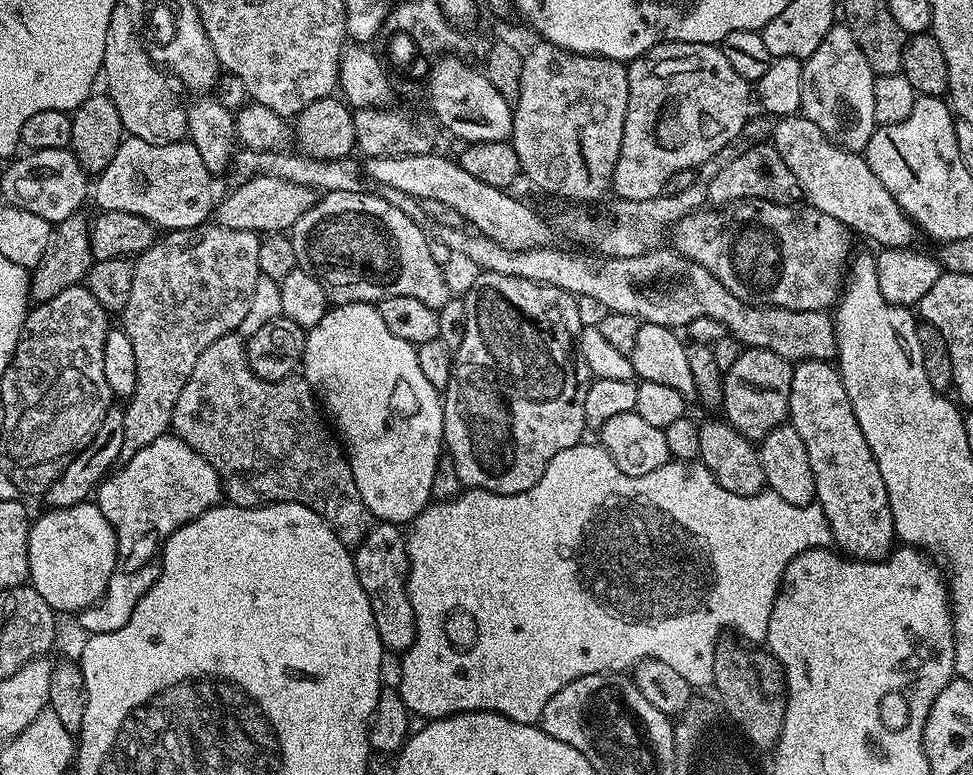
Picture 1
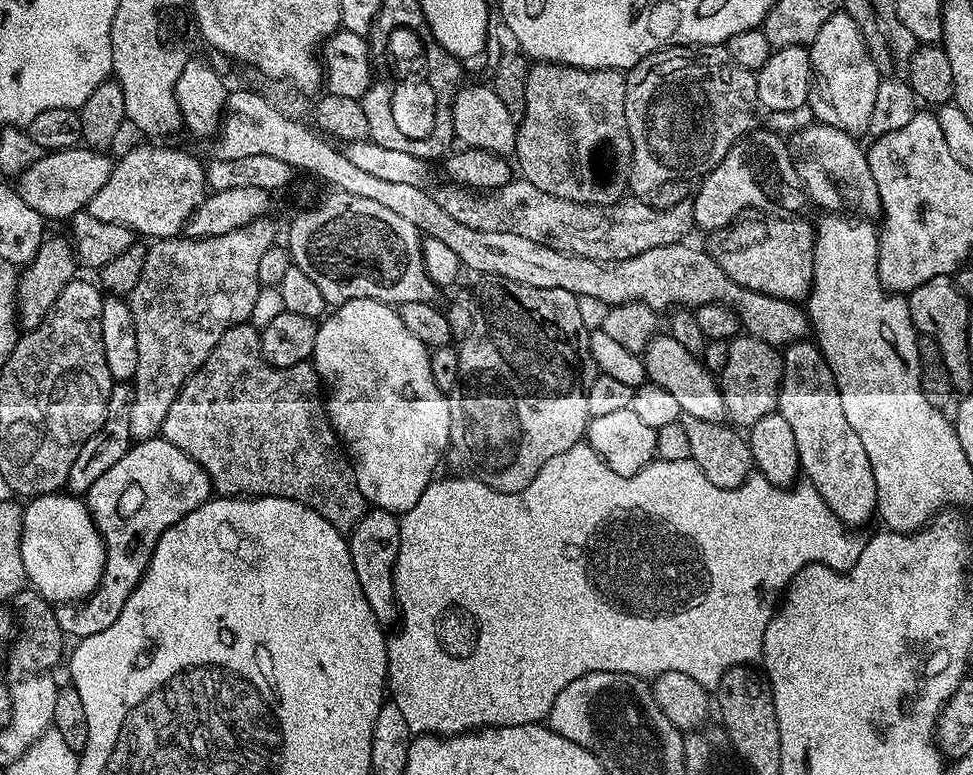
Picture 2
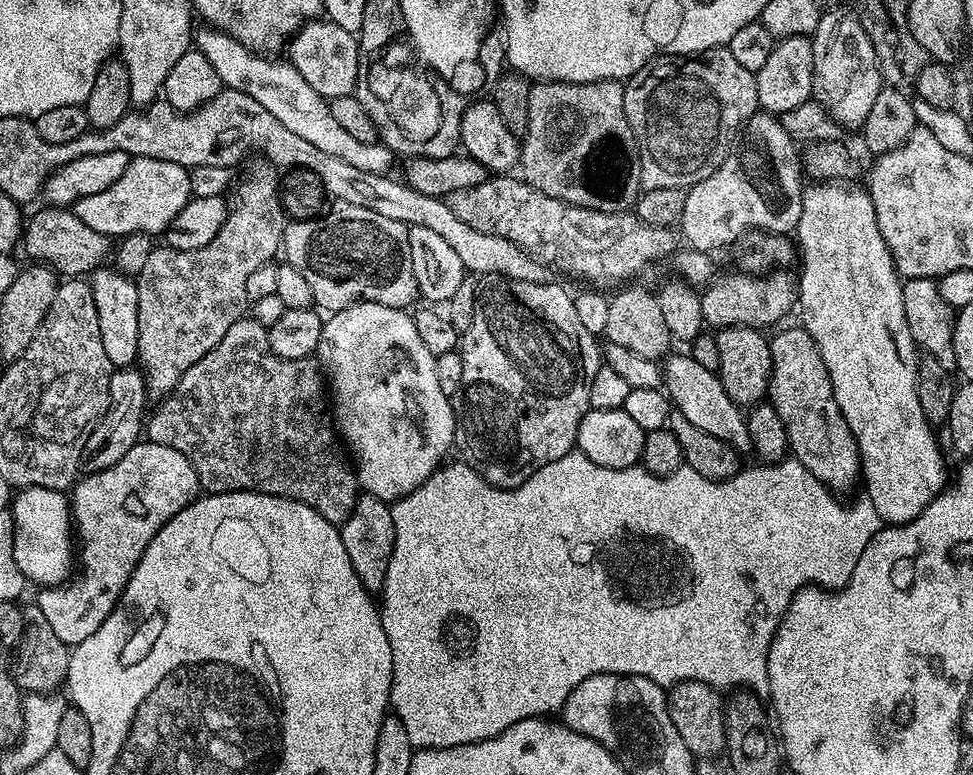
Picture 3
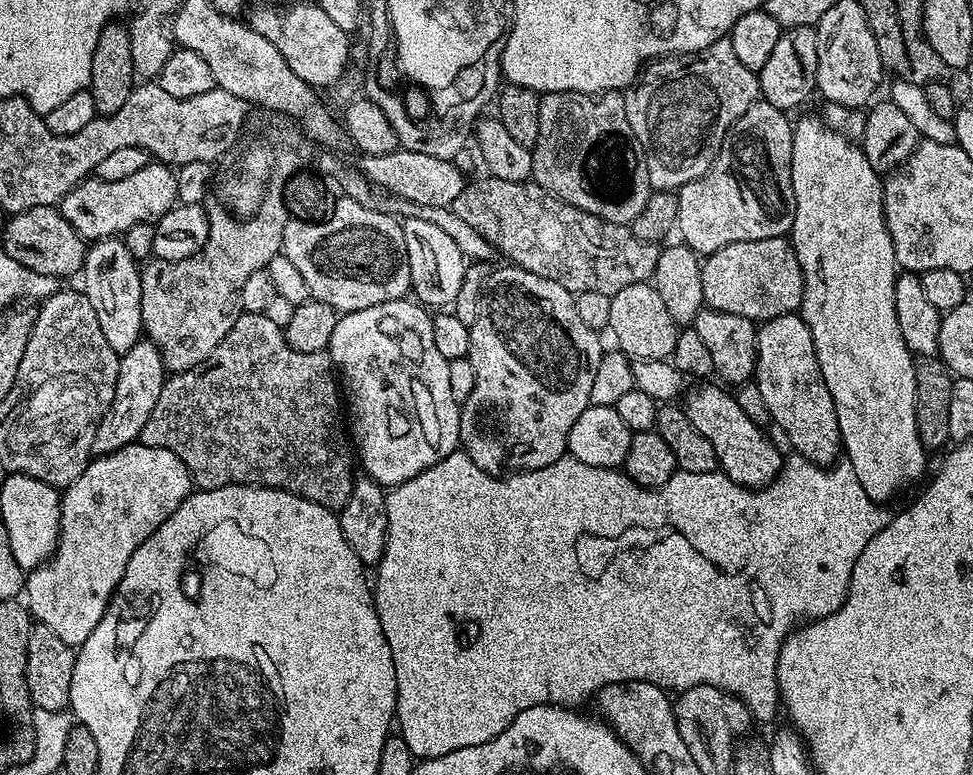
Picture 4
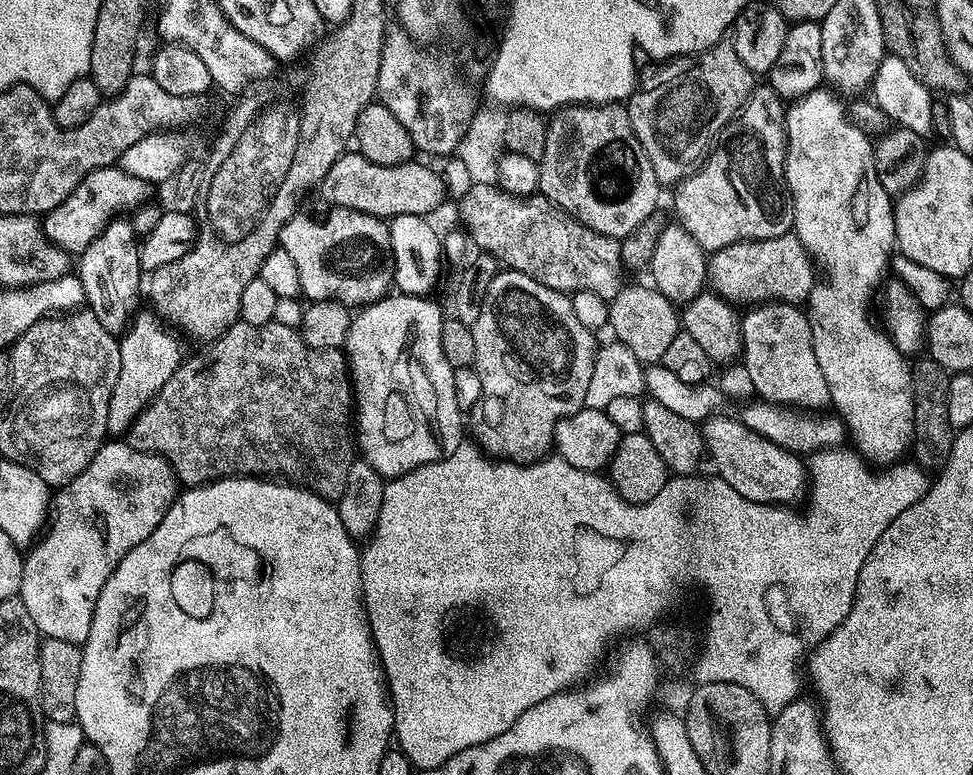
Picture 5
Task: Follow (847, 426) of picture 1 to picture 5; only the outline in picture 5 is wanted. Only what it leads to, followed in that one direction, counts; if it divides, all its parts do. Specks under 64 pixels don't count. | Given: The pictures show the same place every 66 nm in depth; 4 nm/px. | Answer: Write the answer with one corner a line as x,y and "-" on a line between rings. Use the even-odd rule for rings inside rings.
769,302
745,311
740,325
744,339
742,363
761,401
795,410
824,410
831,405
830,386
826,386
826,377
818,366
808,314
803,307

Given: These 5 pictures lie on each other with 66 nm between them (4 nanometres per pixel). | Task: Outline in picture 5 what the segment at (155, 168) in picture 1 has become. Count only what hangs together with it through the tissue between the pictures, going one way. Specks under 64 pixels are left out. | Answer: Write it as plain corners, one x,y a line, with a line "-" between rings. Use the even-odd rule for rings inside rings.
118,166
94,170
86,174
86,178
78,182
78,186
74,186
63,204
59,204
54,211
43,217
44,232
60,248
67,249
70,254
79,254
86,246
90,246
90,242
94,242
94,238
98,238
101,230
114,218
131,213
140,205
149,203
148,190
148,181
127,176

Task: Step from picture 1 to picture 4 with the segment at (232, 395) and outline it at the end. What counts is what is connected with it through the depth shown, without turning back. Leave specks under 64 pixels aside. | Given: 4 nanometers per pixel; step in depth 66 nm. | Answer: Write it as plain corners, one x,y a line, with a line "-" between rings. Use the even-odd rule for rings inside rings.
241,311
239,318
230,326
230,334
214,346
214,350
198,366
194,366
185,372
169,375
162,386
162,394
154,402
154,410
150,410
150,418
146,418
146,426
142,426
142,434
139,443
155,448
170,450
170,454
178,454
186,466
186,470
192,476
192,483
199,491
214,490
231,484
247,484
249,486
263,486
266,488
280,488
295,496
306,498
310,502
318,502
318,506
339,510
346,506
350,499
350,490
354,479
354,448
350,443
346,424
340,421
340,408
342,412
342,388
338,383
338,373
332,363
332,357
327,351
303,352
294,350
286,342
283,328
274,326
270,318
262,312

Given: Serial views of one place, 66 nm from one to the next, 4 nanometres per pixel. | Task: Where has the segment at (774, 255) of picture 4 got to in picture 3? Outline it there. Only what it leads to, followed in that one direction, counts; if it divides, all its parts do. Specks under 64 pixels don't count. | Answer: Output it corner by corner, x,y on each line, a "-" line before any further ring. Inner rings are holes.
743,270
717,275
700,292
702,318
709,329
719,330
730,326
742,326
768,330
771,324
779,325
788,311
798,304
798,280
788,270
772,270
767,274
753,274

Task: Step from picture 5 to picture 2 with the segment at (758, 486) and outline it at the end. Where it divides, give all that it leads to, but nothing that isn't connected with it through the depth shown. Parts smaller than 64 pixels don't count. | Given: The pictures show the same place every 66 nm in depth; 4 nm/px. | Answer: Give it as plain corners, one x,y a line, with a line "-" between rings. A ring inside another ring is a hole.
658,334
646,346
642,359
645,377
651,383
662,386
662,390
667,390
677,400
683,415
716,423
725,419
724,396
717,377
705,368
703,359
697,353
686,350
682,342
670,334

